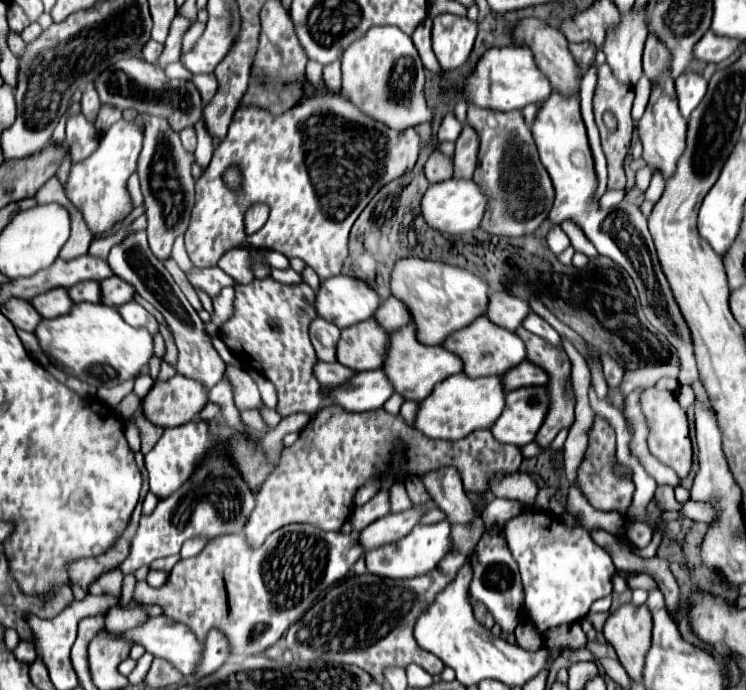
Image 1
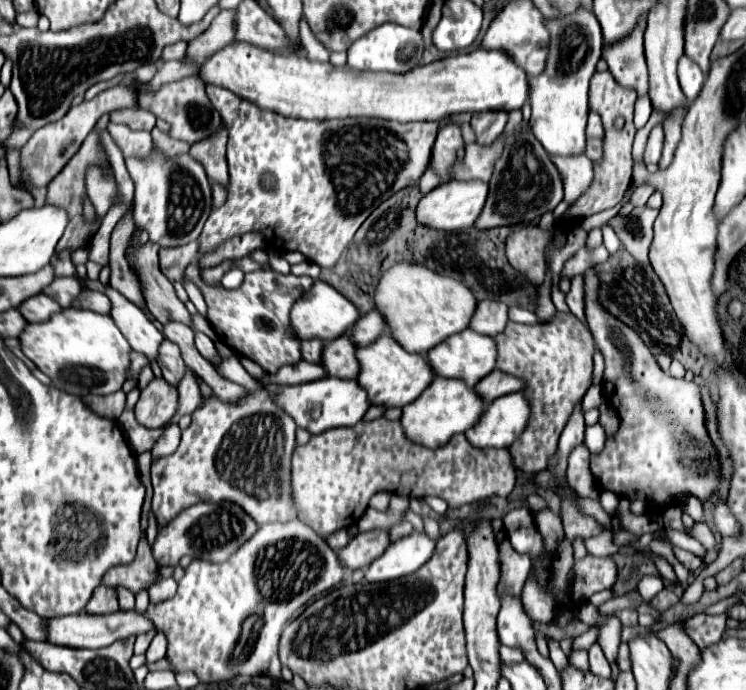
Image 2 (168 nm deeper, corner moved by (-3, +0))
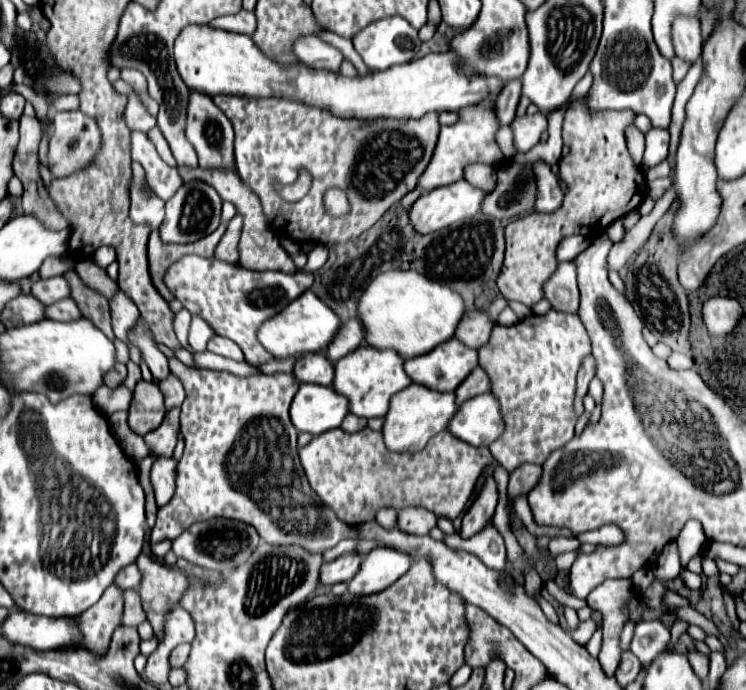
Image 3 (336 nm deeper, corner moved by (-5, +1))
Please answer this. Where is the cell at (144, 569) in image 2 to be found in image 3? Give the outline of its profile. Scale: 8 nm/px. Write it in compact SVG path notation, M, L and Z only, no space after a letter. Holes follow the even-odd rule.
M146 554L138 556L136 566L142 574L142 582L140 582L142 608L160 640L164 616L180 600L180 594L188 588L190 580L184 572L154 562L154 558Z

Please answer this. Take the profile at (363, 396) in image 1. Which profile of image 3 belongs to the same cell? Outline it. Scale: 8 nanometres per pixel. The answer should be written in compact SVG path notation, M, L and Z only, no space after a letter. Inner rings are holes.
M300 384L290 406L290 418L296 430L312 436L338 428L348 414L348 398L338 394L334 386L320 384Z

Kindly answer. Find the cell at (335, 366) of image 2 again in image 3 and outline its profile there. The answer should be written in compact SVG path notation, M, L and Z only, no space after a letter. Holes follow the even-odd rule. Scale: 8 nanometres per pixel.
M326 352L304 354L294 366L294 376L300 382L316 382L322 386L330 386L334 382L334 364L328 360Z

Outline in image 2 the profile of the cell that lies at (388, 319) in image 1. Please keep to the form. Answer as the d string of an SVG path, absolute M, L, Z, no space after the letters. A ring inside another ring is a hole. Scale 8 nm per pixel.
M374 309L370 311L370 315L362 315L358 323L354 323L354 327L350 329L350 337L354 339L354 343L358 343L358 347L366 347L368 343L374 343L374 339L378 339L384 329L386 321Z

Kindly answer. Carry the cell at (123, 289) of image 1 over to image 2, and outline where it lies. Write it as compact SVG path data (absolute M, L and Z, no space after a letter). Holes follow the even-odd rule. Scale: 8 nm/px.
M84 289L82 295L78 297L78 301L74 301L72 305L82 307L82 309L90 309L94 313L110 313L110 299L104 293L90 291L90 289Z

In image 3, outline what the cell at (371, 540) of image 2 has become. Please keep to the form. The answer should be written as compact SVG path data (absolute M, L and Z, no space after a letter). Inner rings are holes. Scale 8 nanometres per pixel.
M346 552L340 558L336 558L334 562L328 562L322 566L322 576L320 576L320 584L322 586L332 586L336 582L350 582L356 574L356 570L360 570L360 564L364 560L364 554L360 552Z

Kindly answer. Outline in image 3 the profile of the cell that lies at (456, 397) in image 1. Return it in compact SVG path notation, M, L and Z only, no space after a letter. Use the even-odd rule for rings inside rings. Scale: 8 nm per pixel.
M412 384L404 388L400 394L392 396L392 408L386 414L386 422L382 428L384 442L390 450L396 452L420 452L428 444L432 436L440 430L446 430L450 420L456 416L460 406L456 404L454 392L438 392L422 384Z

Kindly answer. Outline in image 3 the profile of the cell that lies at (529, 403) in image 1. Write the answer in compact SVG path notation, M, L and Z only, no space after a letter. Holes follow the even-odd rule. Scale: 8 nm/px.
M480 394L462 406L464 410L460 410L452 424L448 424L448 430L456 434L456 438L472 446L490 446L504 434L506 422L494 394Z

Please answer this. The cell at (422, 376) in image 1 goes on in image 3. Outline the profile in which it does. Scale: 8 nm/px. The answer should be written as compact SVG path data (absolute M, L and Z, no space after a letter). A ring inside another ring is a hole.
M360 346L348 358L342 358L336 362L336 390L340 394L348 394L348 400L352 402L352 414L364 416L364 418L376 418L384 416L390 406L390 398L412 384L410 376L404 370L404 358L396 350L380 350L374 346Z

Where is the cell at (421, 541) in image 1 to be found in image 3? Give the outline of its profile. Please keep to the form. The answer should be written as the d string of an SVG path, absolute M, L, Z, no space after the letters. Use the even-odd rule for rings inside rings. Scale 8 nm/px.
M380 546L366 554L358 574L352 578L348 592L352 594L374 594L388 586L392 586L398 578L402 578L410 566L414 564L414 558L406 552L400 552L396 548Z

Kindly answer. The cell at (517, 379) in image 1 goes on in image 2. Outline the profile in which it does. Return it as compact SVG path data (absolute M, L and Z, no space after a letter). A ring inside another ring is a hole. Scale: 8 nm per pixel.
M494 369L494 371L490 371L490 375L486 375L486 379L480 379L474 387L478 387L478 395L482 395L482 399L486 399L486 403L490 403L496 397L502 397L506 393L522 391L524 383L512 375L504 375L502 371Z

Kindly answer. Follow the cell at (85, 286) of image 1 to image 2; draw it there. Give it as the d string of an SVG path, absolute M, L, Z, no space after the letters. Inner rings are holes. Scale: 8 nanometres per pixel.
M56 277L50 287L44 287L44 295L50 295L60 303L60 307L70 307L70 303L80 295L82 285L74 277Z

